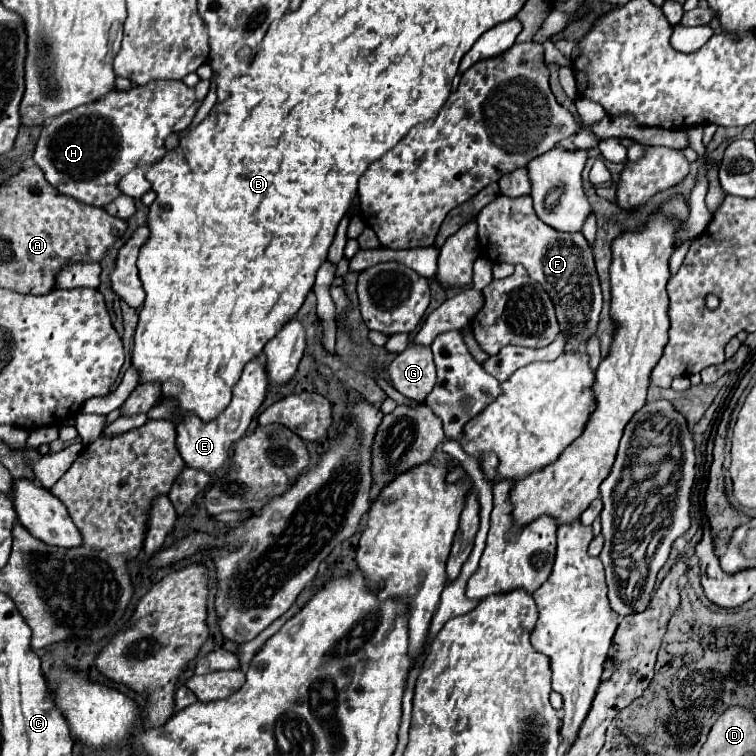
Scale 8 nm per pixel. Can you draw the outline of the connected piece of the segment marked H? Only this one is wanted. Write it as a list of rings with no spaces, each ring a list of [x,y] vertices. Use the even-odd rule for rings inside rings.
[[[155,81],[147,85],[135,85],[129,91],[111,91],[97,103],[87,103],[69,111],[67,115],[55,117],[49,125],[43,127],[37,141],[33,161],[43,169],[45,179],[57,187],[63,195],[75,197],[87,205],[105,207],[121,193],[119,181],[135,167],[157,163],[163,157],[163,141],[173,133],[173,125],[185,115],[185,111],[195,103],[195,91],[183,81]]]

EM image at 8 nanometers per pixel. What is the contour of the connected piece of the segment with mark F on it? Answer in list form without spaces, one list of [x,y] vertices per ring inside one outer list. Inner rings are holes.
[[[497,195],[493,203],[485,205],[477,215],[479,245],[487,249],[489,261],[521,263],[529,277],[541,283],[555,305],[561,333],[567,339],[565,351],[583,353],[587,341],[597,333],[601,313],[601,287],[595,271],[593,251],[583,233],[563,233],[543,223],[535,209],[531,195],[507,197]]]

